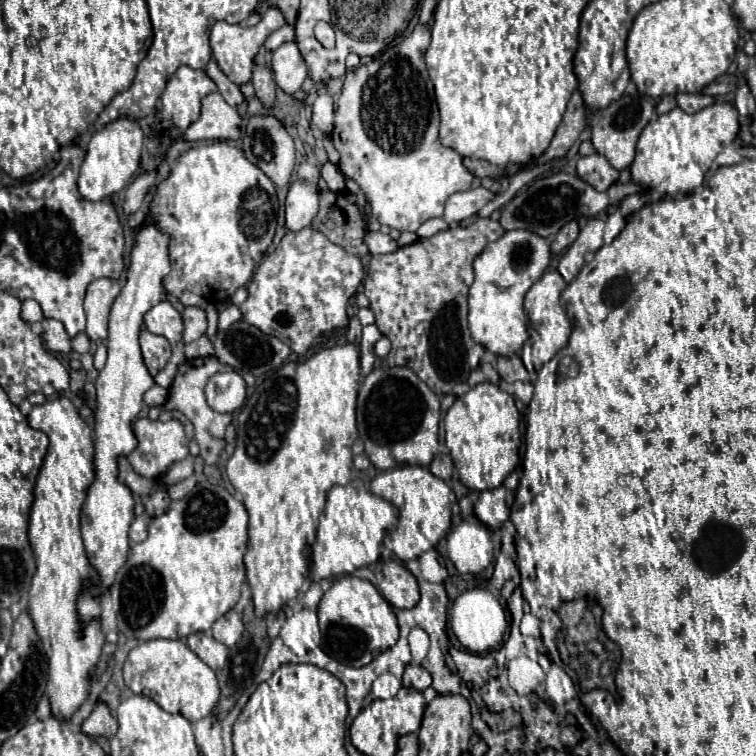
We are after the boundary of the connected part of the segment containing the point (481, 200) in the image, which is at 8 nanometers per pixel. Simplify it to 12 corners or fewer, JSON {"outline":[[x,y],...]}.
{"outline":[[486,188],[452,194],[444,220],[460,222],[494,198]]}

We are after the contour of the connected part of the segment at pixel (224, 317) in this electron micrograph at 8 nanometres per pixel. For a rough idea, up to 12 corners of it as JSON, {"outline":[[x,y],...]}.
{"outline":[[228,306],[220,312],[220,328],[240,320],[240,308]]}

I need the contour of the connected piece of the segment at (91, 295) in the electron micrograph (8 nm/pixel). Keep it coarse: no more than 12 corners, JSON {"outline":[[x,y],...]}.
{"outline":[[100,278],[86,290],[86,334],[106,340],[118,280]]}

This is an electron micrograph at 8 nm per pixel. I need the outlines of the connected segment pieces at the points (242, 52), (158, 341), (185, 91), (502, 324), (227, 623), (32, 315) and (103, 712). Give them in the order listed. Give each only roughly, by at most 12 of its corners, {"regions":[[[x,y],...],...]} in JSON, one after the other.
{"regions":[[[278,8],[256,26],[218,20],[212,56],[234,82],[252,78],[254,56],[284,26]],[[148,330],[140,346],[150,374],[156,376],[170,360],[168,340]],[[180,66],[162,94],[156,128],[186,130],[216,90],[204,70]],[[510,230],[474,260],[468,324],[496,356],[528,340],[548,240]],[[234,610],[226,612],[212,626],[212,636],[234,647],[244,624]],[[24,300],[20,316],[26,324],[42,322],[42,310],[36,300]],[[100,702],[82,724],[88,736],[112,738],[118,722]]]}

